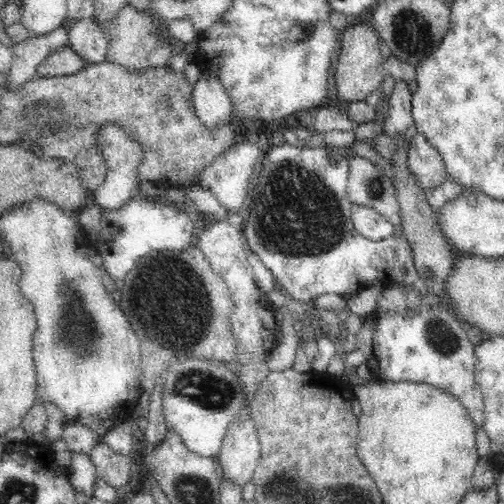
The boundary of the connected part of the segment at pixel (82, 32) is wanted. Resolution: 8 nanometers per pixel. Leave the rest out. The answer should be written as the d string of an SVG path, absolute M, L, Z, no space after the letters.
M94 17L81 18L69 29L70 48L83 58L85 65L107 61L109 39L104 37L102 26Z

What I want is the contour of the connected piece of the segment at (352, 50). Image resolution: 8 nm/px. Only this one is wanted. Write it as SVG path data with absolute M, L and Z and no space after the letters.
M366 23L348 26L341 32L341 50L335 72L335 87L340 98L350 103L365 100L368 94L381 88L386 72L383 66L385 57L381 54L378 37L377 31Z

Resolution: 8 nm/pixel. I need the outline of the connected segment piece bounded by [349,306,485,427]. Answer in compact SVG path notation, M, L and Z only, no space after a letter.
M426 306L421 310L373 312L364 318L362 328L349 343L364 353L374 379L426 383L440 388L460 400L476 427L483 427L485 407L475 379L475 346L460 321L446 308Z

